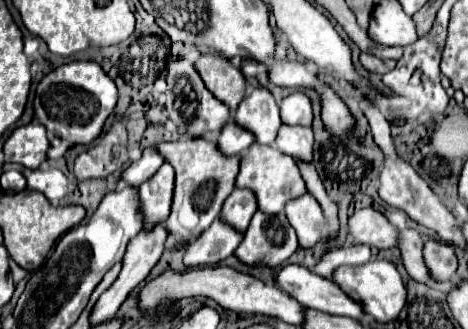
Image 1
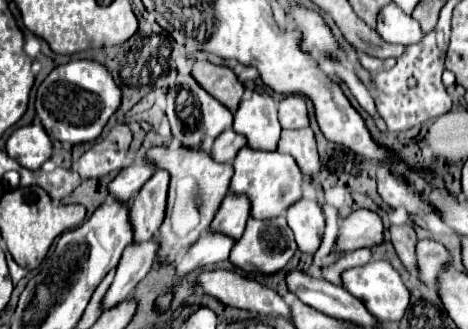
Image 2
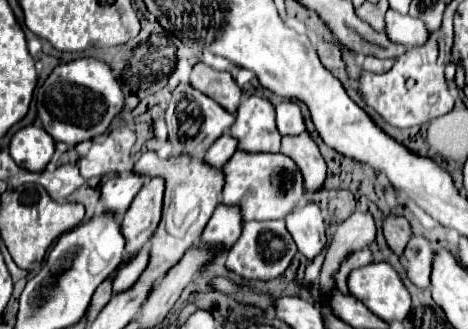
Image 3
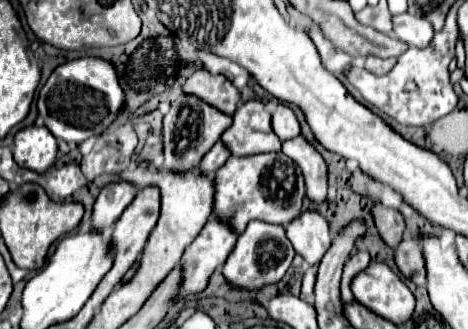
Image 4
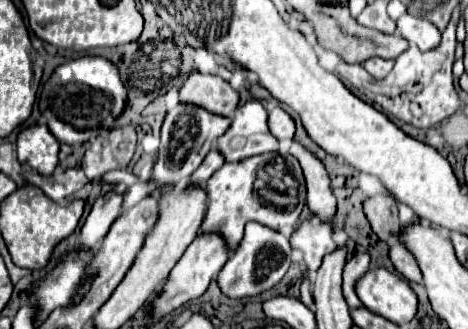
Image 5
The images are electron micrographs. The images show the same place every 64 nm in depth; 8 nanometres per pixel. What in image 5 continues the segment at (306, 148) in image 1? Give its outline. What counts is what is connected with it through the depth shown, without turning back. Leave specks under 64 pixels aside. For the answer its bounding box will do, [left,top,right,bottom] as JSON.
[288,142,336,226]

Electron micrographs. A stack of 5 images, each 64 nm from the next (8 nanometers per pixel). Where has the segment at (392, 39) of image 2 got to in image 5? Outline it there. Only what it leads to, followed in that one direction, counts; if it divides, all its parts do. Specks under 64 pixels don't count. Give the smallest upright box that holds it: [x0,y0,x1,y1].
[398,14,442,50]

